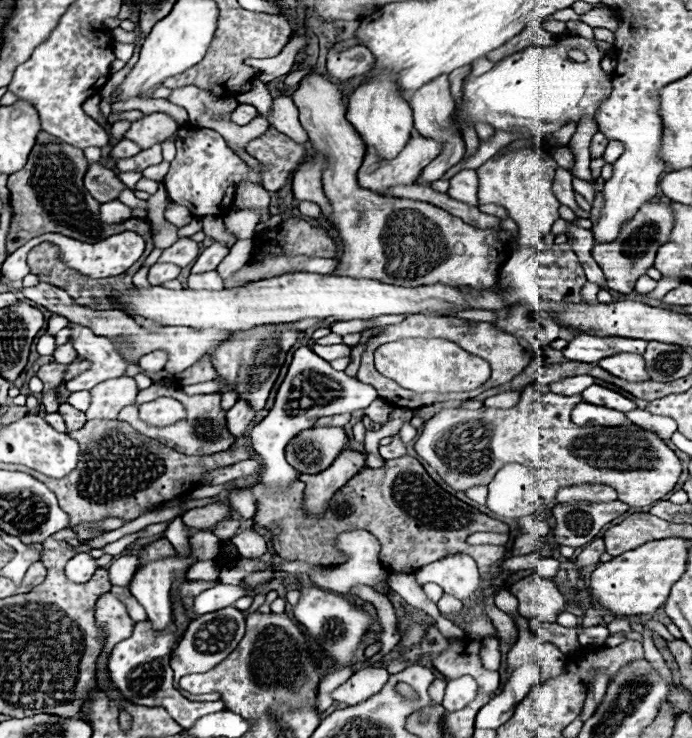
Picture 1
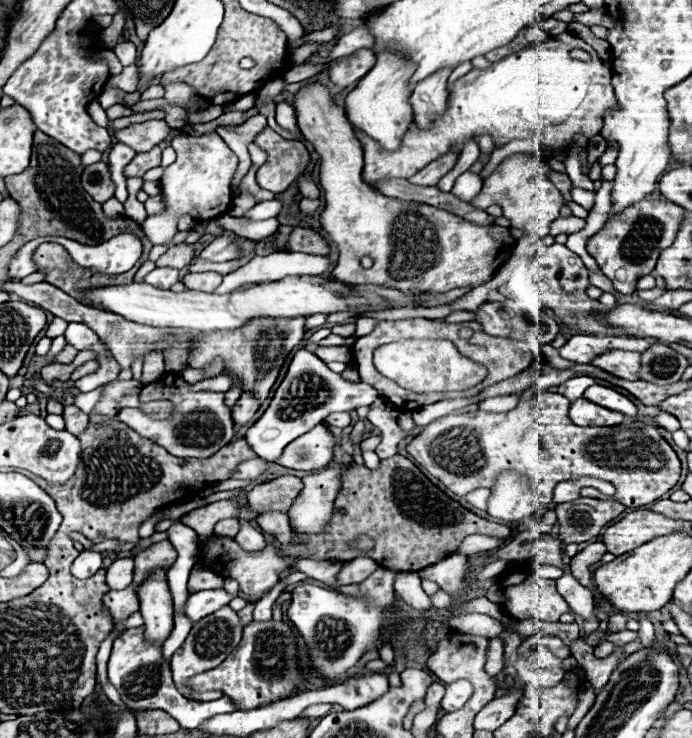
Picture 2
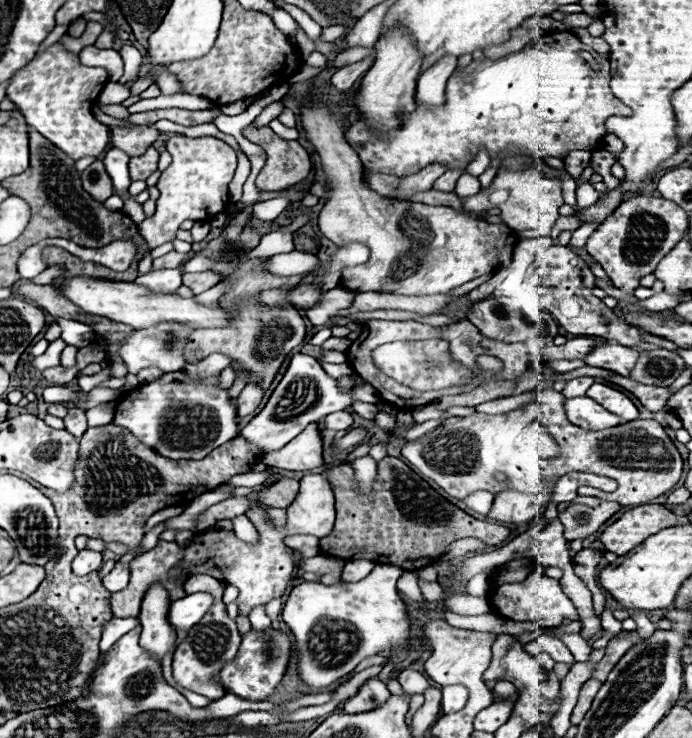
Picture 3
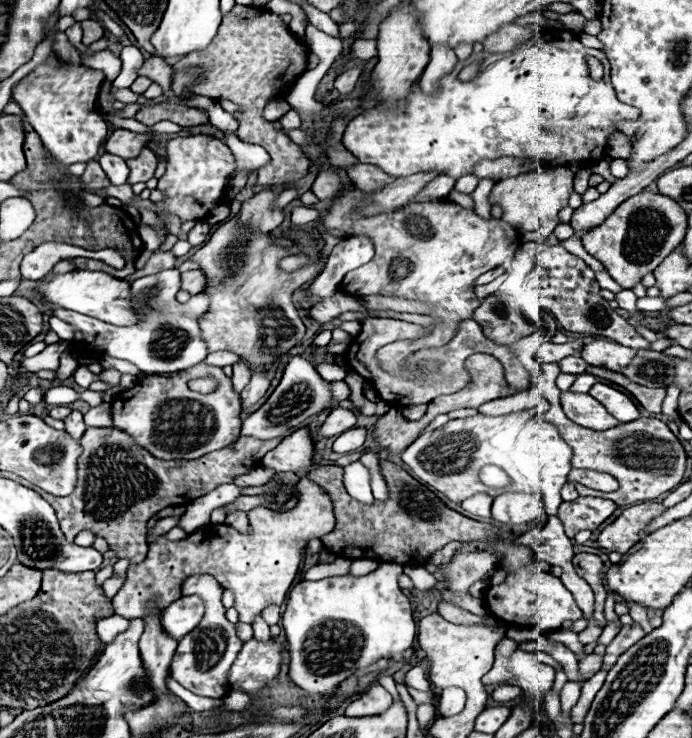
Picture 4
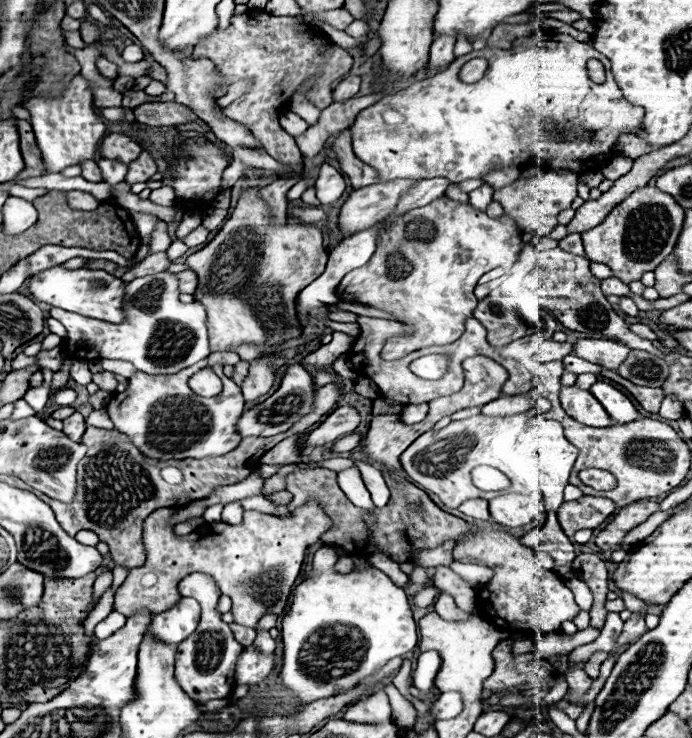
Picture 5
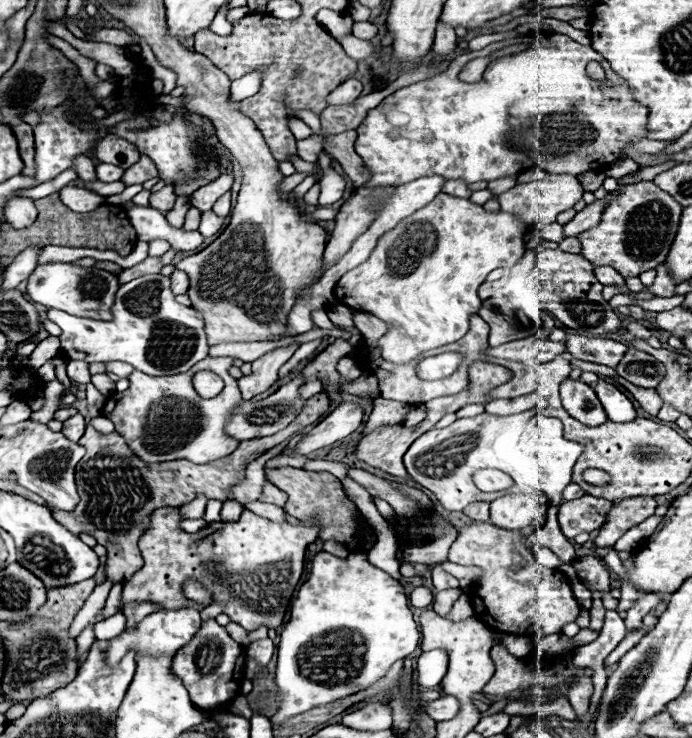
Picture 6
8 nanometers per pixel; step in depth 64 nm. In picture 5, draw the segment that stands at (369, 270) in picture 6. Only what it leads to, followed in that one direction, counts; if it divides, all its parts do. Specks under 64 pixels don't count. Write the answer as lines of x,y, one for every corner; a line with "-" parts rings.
442,196
440,200
434,200
424,208
416,208
400,216
400,220
394,220
390,228
380,232
371,260
340,280
336,296
344,302
356,302
376,310
384,310
392,314
396,322
410,326
412,334
388,338
380,354
384,360
400,360
420,348
442,346
458,340
464,332
464,322
474,314
478,306
478,298
474,296
478,280
498,266
512,266
518,260
522,248
522,230
510,216
504,214
500,218
490,218
470,204
460,204
456,200
448,200
448,196

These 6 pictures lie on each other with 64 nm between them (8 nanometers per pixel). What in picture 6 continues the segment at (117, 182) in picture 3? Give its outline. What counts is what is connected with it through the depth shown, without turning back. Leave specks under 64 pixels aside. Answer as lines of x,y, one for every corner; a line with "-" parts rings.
98,164
98,166
96,166
96,176
98,176
98,180
102,180
102,182
122,180
122,174
124,174
124,170
122,170
122,168
116,168
116,166
112,166
112,164

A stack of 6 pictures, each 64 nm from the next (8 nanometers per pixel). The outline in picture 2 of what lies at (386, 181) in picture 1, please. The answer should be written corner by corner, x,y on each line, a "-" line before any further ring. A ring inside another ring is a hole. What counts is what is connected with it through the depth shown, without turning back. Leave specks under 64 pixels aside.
568,32
514,52
496,64
492,62
484,70
474,68
450,86
448,110
434,118
426,130
412,124
396,150
384,150
376,140
356,128
356,138
364,150
364,182
372,186
384,176
410,178
440,156
460,152
468,138
478,138
480,134
488,134
494,148
500,148
510,140
534,140
550,154
564,152
578,134
584,134
588,140
600,134
602,116
608,110
620,108
610,78
612,72
598,58
596,50
-
574,48
590,52
592,60
574,60
570,56
570,50

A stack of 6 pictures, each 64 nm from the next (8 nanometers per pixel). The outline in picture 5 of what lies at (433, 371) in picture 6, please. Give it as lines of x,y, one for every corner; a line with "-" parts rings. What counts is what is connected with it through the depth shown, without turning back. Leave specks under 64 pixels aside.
430,354
430,356
422,356
418,360
414,360
410,364
412,372
420,378
426,378
426,380
438,380
442,378
446,372
448,372
448,356
442,356
442,354

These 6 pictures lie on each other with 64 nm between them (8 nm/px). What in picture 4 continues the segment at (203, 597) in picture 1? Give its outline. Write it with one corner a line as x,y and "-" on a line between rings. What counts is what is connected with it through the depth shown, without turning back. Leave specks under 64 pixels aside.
182,596
162,612
160,626
170,638
182,640
188,632
196,628
196,624
202,620
202,614
204,604
198,596

